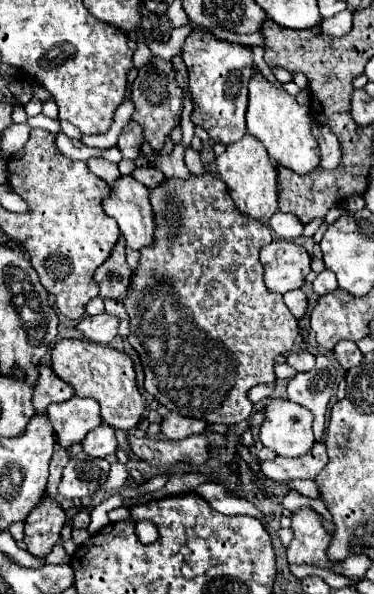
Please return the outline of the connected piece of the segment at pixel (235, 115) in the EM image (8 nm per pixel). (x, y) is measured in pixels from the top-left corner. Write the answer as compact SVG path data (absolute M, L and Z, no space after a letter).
M192 30L182 46L182 60L188 66L190 74L190 92L196 102L196 110L192 112L192 122L202 126L208 136L214 142L220 144L234 144L246 134L246 108L248 108L248 82L254 72L254 58L252 58L252 46L246 44L236 44L236 42L226 42L216 38L212 32L206 30Z

